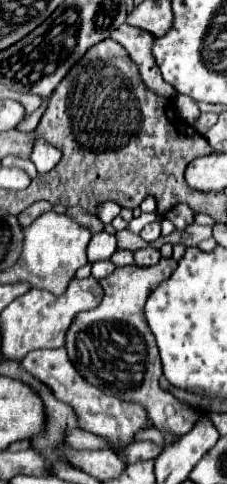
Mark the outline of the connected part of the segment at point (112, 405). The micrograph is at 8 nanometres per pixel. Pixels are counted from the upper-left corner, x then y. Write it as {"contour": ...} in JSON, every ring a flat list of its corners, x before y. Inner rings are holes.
{"contour":[[64,347,32,351,20,361,20,369,28,371,36,379,40,379,44,385,48,385,56,399,60,399,62,403,66,403,74,409,74,413,78,417,78,427,82,431,90,431,90,433,102,437,120,459,124,457,120,453,120,449,124,445,130,445,134,441,134,435,150,425,150,417,142,405,128,403,128,401,122,401,118,397,106,395,104,391,100,391,94,385,90,385,88,381,84,381,80,377,80,373,76,373,74,365,68,361],[128,437,130,437,130,441,128,441]]}

